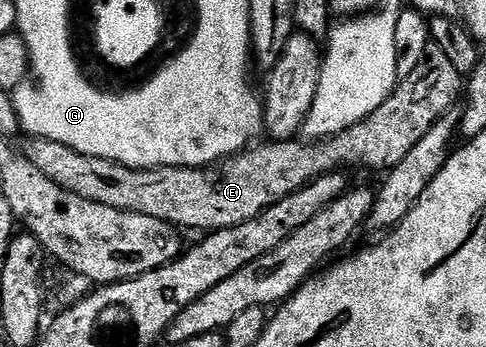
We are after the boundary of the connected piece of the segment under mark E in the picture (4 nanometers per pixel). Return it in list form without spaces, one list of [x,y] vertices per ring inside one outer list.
[[[431,43],[426,49],[424,58],[420,58],[420,66],[412,70],[412,74],[401,77],[388,99],[370,115],[369,120],[356,126],[348,126],[335,136],[314,138],[310,144],[301,144],[301,139],[280,140],[277,142],[259,143],[251,146],[236,156],[227,156],[208,168],[129,168],[115,160],[96,158],[88,154],[80,154],[72,150],[72,146],[64,146],[60,142],[52,142],[43,136],[34,136],[24,145],[27,158],[40,170],[56,182],[64,190],[72,194],[80,194],[80,198],[88,198],[88,202],[101,202],[104,206],[116,206],[116,210],[128,210],[132,214],[148,214],[148,218],[160,218],[173,224],[179,230],[185,228],[206,228],[207,233],[217,232],[220,228],[240,226],[252,218],[256,218],[264,210],[268,210],[276,202],[299,192],[305,184],[310,184],[329,172],[351,170],[350,168],[375,168],[379,174],[404,162],[404,157],[411,152],[412,146],[432,130],[434,123],[445,112],[451,111],[454,104],[459,103],[464,92],[464,78],[452,66],[448,54],[440,50],[440,46]]]

